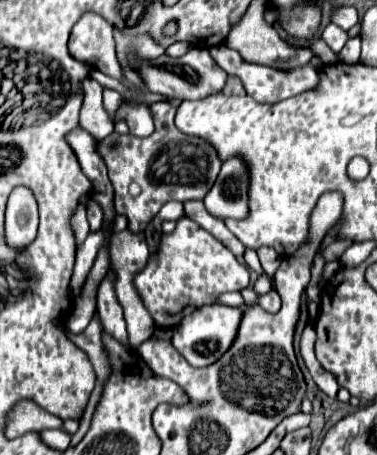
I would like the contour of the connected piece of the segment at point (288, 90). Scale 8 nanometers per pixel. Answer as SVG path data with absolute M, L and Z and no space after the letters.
M224 44L220 46L212 46L210 48L210 56L216 60L216 64L220 68L224 68L228 74L232 76L238 76L246 88L246 92L256 100L256 102L264 102L264 104L274 104L274 102L280 102L280 100L286 100L294 94L300 94L304 90L310 90L314 88L314 84L318 84L318 74L316 74L316 68L312 66L312 62L304 64L304 66L298 66L298 68L292 68L292 70L278 70L278 68L270 68L270 66L264 66L264 64L252 64L252 62L246 62L242 60L242 56L238 52L234 52L232 48L226 48Z

